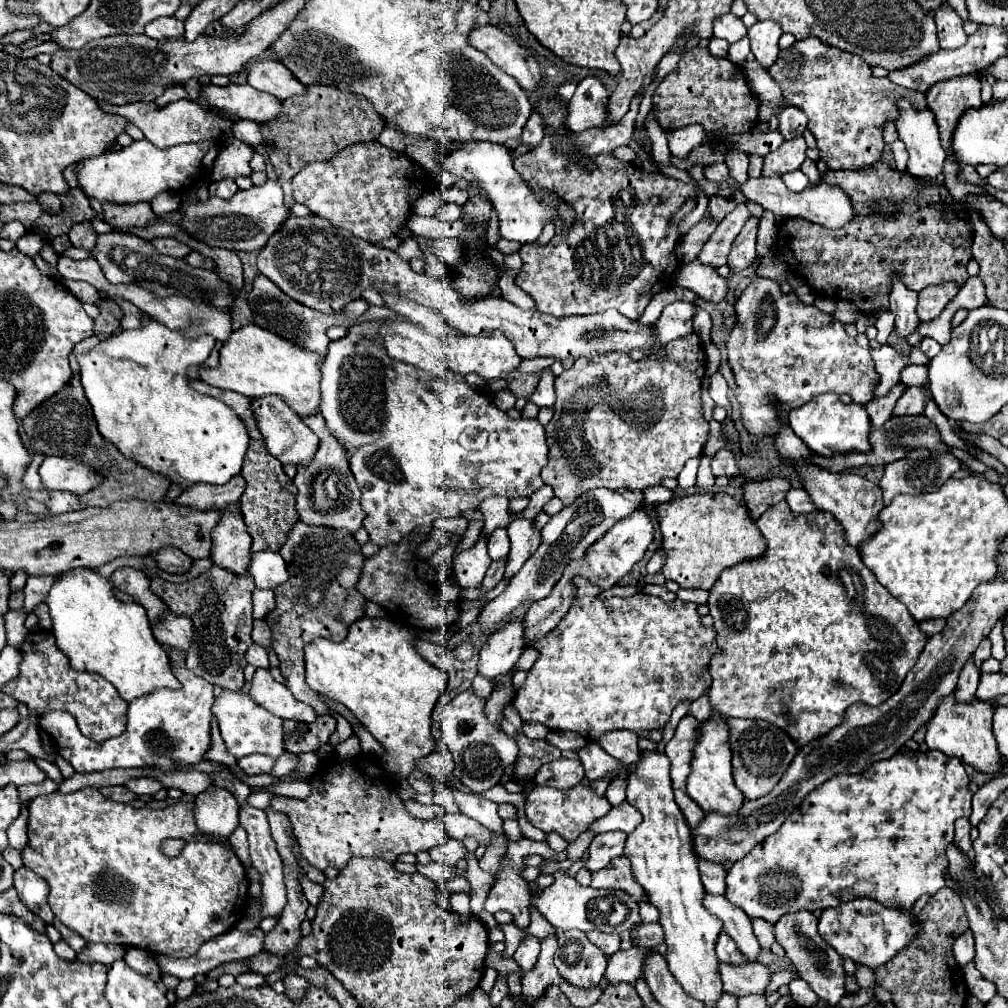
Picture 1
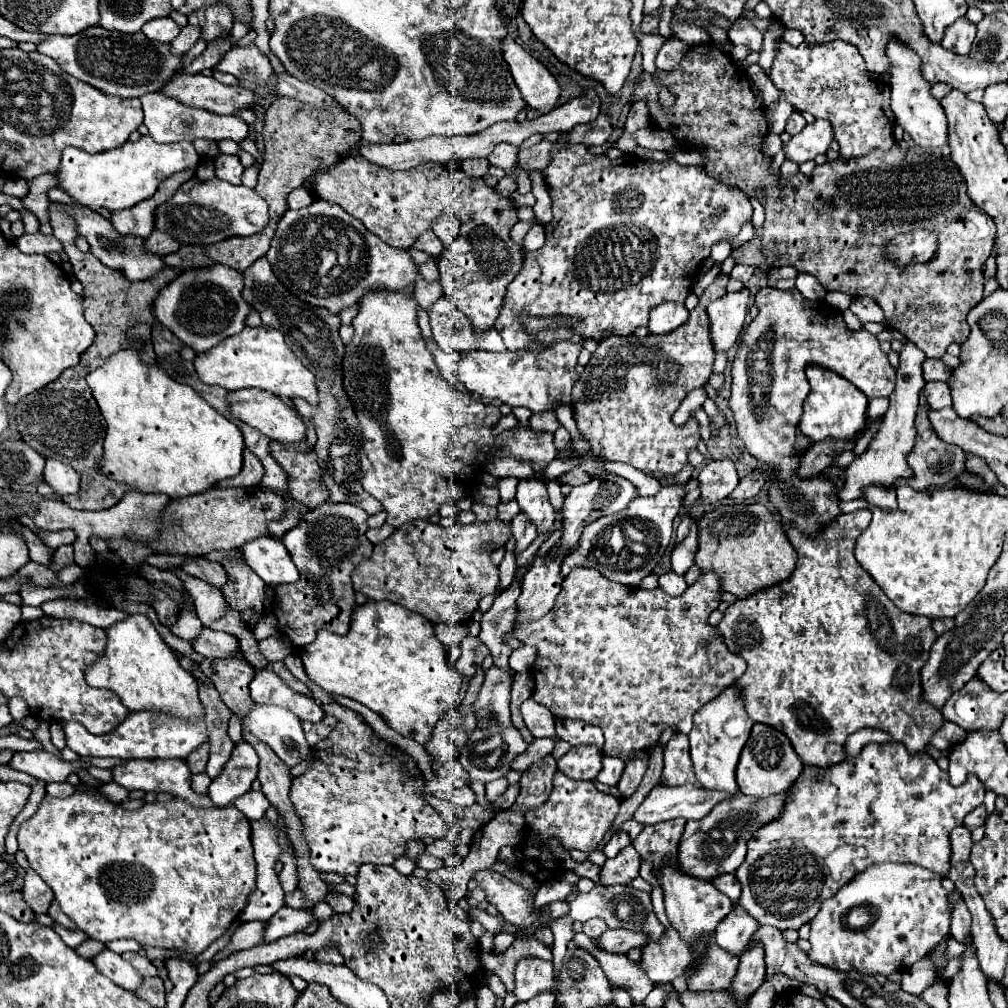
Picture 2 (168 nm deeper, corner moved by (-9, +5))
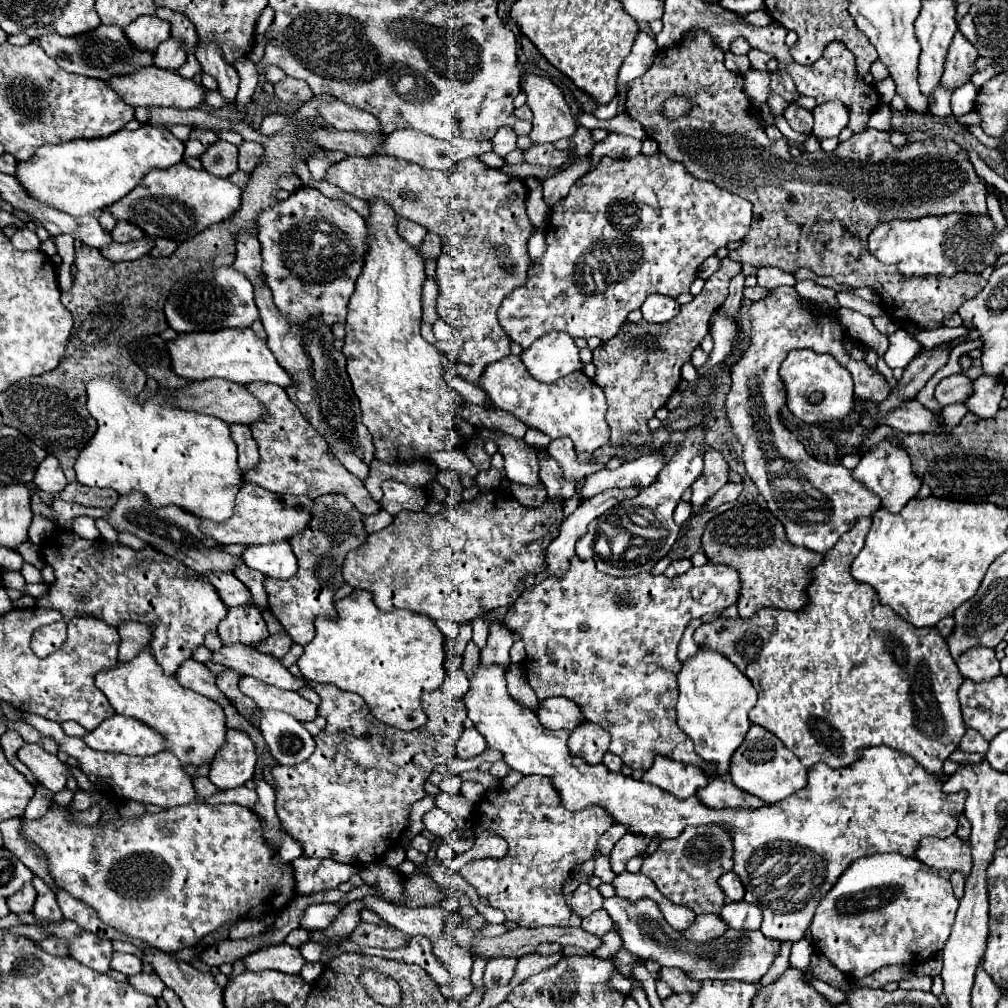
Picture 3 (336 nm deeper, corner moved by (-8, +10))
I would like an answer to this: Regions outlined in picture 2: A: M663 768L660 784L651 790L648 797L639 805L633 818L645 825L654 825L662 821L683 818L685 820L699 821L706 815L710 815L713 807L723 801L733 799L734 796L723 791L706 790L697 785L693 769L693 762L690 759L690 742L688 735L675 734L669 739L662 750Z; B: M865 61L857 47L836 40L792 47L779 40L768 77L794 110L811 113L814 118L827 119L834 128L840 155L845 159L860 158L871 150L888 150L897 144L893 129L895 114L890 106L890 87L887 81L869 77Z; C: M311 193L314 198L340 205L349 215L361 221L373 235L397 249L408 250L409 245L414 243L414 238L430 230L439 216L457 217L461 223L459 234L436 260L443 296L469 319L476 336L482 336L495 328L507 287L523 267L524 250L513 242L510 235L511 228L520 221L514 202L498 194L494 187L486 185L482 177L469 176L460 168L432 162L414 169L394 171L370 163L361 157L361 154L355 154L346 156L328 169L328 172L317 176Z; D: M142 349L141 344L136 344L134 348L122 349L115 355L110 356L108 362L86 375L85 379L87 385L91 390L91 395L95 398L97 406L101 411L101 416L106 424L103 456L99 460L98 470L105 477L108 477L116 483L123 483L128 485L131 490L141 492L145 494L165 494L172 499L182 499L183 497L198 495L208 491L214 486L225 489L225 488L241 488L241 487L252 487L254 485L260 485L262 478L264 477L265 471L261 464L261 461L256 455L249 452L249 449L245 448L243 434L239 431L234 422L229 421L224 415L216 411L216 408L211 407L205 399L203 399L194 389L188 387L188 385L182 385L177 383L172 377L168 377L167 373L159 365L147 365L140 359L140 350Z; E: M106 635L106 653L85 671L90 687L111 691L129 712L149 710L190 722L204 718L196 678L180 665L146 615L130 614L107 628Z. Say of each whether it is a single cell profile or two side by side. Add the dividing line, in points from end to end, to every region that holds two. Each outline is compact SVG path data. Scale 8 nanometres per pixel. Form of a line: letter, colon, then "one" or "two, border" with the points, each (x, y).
A: two, border (660, 784), (678, 785), (688, 782), (696, 785)
B: one
C: one
D: two, border (244, 447), (239, 472), (220, 480), (216, 485)
E: one

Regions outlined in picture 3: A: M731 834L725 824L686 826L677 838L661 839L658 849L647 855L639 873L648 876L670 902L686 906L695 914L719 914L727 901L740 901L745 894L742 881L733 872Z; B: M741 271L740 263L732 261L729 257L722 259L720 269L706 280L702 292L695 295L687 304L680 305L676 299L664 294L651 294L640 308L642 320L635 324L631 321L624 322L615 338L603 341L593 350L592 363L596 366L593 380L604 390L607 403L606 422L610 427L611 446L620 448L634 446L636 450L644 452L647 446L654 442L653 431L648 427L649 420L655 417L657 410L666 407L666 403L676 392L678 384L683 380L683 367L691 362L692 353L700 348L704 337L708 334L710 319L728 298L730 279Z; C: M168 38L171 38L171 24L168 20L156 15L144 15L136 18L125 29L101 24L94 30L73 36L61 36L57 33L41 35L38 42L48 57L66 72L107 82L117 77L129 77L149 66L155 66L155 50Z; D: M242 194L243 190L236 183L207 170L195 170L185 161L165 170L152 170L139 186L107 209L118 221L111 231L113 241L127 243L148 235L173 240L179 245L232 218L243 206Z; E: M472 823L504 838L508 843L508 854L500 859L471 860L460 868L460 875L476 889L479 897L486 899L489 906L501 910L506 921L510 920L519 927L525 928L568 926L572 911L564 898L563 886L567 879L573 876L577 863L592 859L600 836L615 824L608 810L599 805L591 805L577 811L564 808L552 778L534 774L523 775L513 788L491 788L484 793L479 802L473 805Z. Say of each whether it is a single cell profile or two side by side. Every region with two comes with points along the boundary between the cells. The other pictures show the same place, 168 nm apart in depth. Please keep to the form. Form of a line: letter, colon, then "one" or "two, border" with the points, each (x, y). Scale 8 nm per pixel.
A: two, border (732, 871), (726, 871), (717, 880), (727, 900)
B: two, border (681, 305), (679, 312), (674, 317), (661, 323), (651, 323), (642, 319)
C: two, border (124, 29), (123, 31), (128, 38), (136, 45), (154, 51)
D: two, border (118, 221), (126, 220), (136, 224), (145, 234)
E: one

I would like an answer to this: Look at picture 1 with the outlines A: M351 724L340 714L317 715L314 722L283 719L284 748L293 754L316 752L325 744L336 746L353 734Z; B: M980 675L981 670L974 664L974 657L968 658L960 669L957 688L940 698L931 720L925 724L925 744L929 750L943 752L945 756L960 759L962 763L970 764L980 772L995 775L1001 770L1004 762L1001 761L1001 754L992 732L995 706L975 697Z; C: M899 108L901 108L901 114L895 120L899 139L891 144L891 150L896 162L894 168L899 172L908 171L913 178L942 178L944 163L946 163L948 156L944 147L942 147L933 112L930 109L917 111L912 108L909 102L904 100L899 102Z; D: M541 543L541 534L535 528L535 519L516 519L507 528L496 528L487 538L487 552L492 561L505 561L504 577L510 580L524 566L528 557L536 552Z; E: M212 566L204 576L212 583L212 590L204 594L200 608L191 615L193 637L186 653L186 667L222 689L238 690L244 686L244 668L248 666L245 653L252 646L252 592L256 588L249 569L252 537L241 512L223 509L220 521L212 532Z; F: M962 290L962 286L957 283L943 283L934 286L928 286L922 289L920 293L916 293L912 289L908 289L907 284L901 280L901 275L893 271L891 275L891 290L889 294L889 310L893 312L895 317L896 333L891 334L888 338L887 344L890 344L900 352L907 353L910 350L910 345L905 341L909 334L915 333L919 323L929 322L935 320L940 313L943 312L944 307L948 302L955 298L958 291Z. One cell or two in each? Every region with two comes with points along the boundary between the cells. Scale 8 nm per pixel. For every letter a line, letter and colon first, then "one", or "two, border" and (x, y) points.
A: two, border (330, 715), (335, 719), (336, 725), (328, 738), (329, 742)
B: two, border (955, 691), (954, 696), (960, 701), (969, 699), (972, 696), (974, 697)
C: two, border (900, 139), (908, 154), (907, 170)
D: two, border (507, 528), (506, 533), (510, 546), (505, 560)
E: two, border (213, 563), (233, 574), (247, 572)
F: two, border (918, 293), (915, 312), (919, 322)

